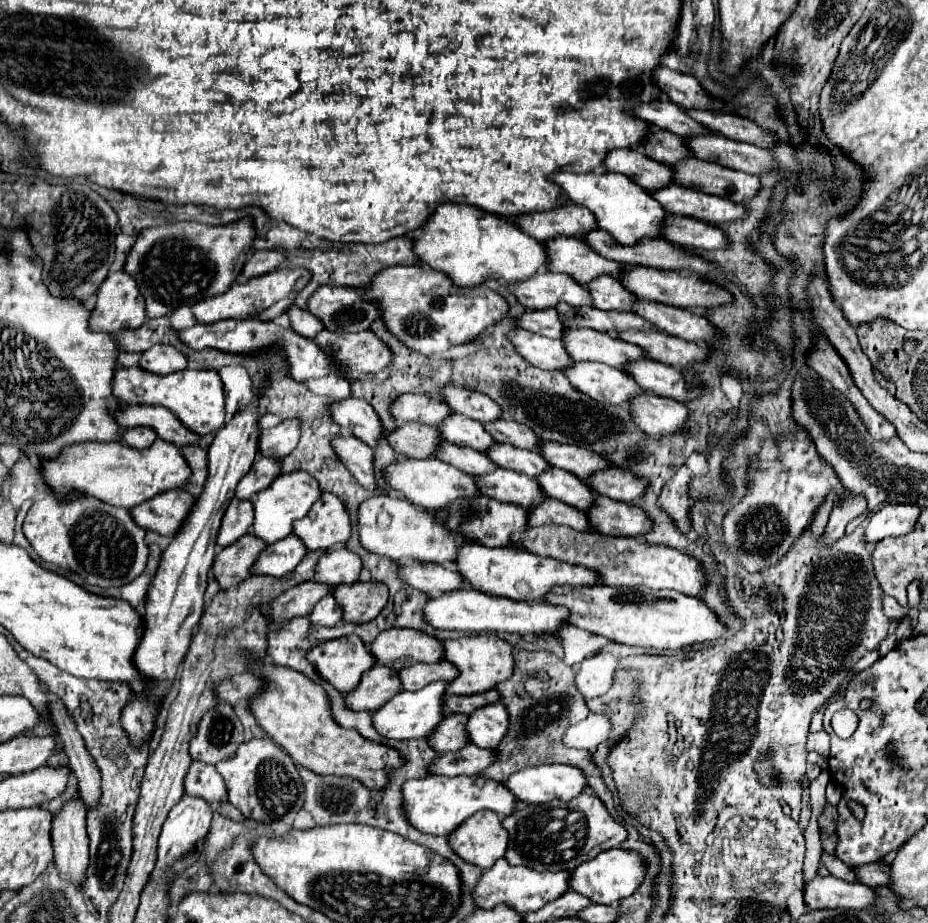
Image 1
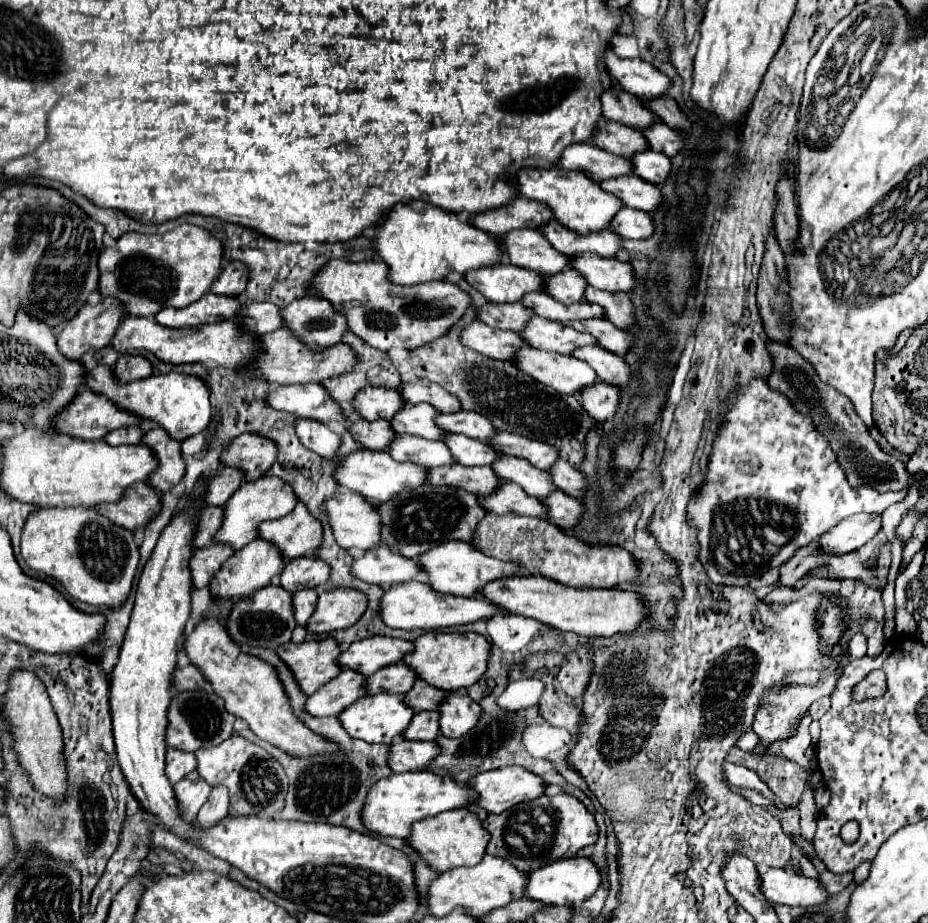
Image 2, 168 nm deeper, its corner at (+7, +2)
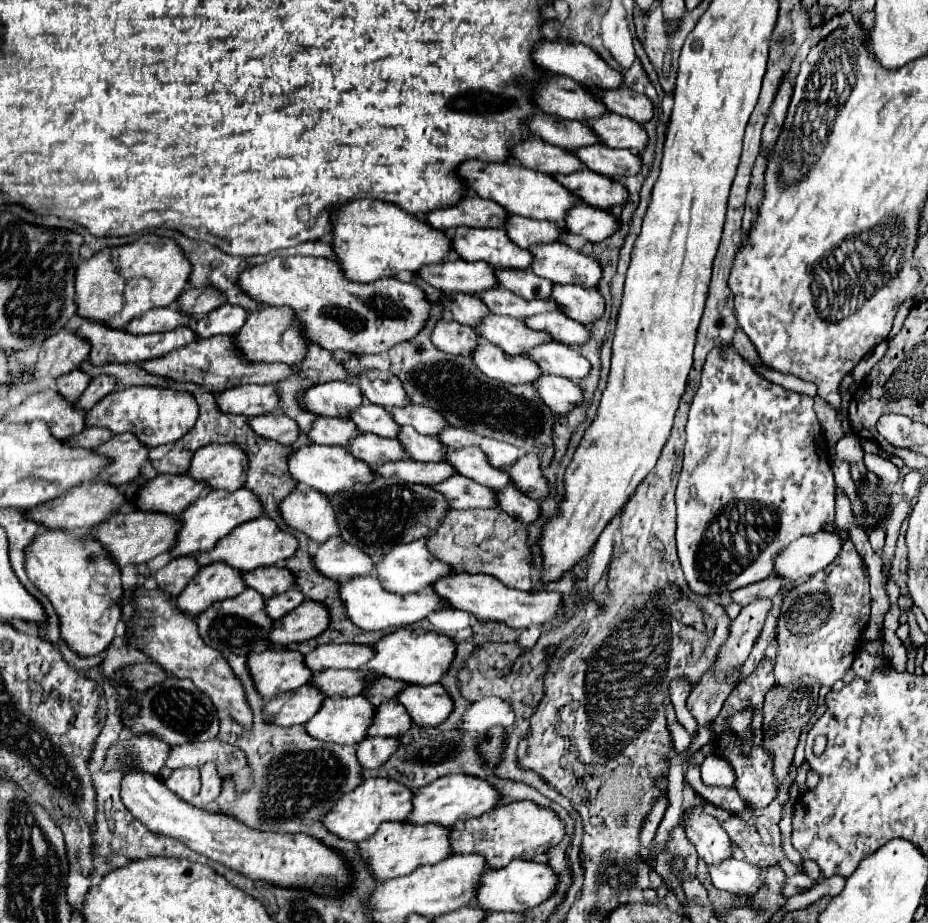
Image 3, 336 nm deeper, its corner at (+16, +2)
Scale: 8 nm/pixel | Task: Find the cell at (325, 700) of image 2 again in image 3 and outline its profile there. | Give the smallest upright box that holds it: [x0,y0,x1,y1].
[264,683,326,725]

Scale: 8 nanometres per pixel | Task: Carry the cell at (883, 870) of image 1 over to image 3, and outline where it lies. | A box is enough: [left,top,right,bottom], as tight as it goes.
[784,873,814,897]

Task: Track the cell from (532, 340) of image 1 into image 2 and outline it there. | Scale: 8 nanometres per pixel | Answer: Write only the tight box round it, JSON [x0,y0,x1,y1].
[461,321,525,361]

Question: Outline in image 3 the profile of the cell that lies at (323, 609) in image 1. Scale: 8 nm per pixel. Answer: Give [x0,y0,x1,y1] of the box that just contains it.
[266,591,304,619]

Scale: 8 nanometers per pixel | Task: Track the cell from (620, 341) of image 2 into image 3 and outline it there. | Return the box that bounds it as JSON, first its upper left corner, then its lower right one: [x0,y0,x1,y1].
[526,313,590,345]

